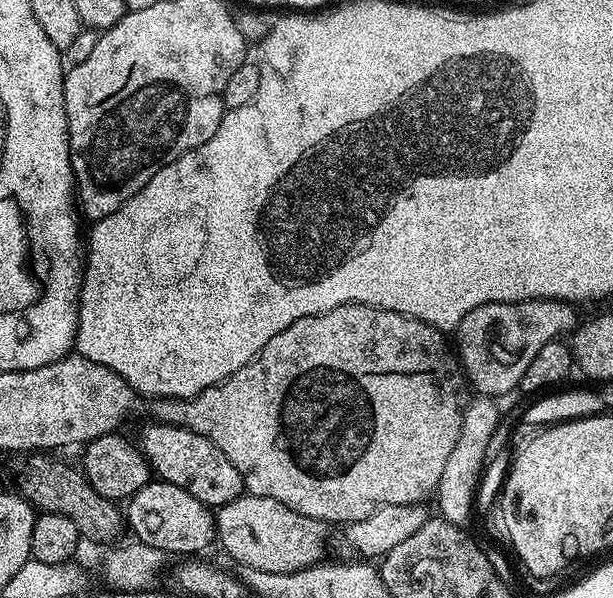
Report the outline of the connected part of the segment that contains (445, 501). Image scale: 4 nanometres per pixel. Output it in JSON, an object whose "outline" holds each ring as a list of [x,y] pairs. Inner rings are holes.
{"outline":[[[492,399],[469,400],[462,415],[462,427],[458,431],[454,451],[450,451],[450,459],[446,459],[446,467],[442,470],[442,479],[438,479],[434,502],[436,501],[437,507],[440,508],[437,509],[439,516],[454,525],[467,526],[468,516],[472,513],[476,484],[480,481],[480,472],[484,469],[484,460],[488,457],[492,436],[500,425],[500,413],[496,410],[496,405],[497,402]]]}

